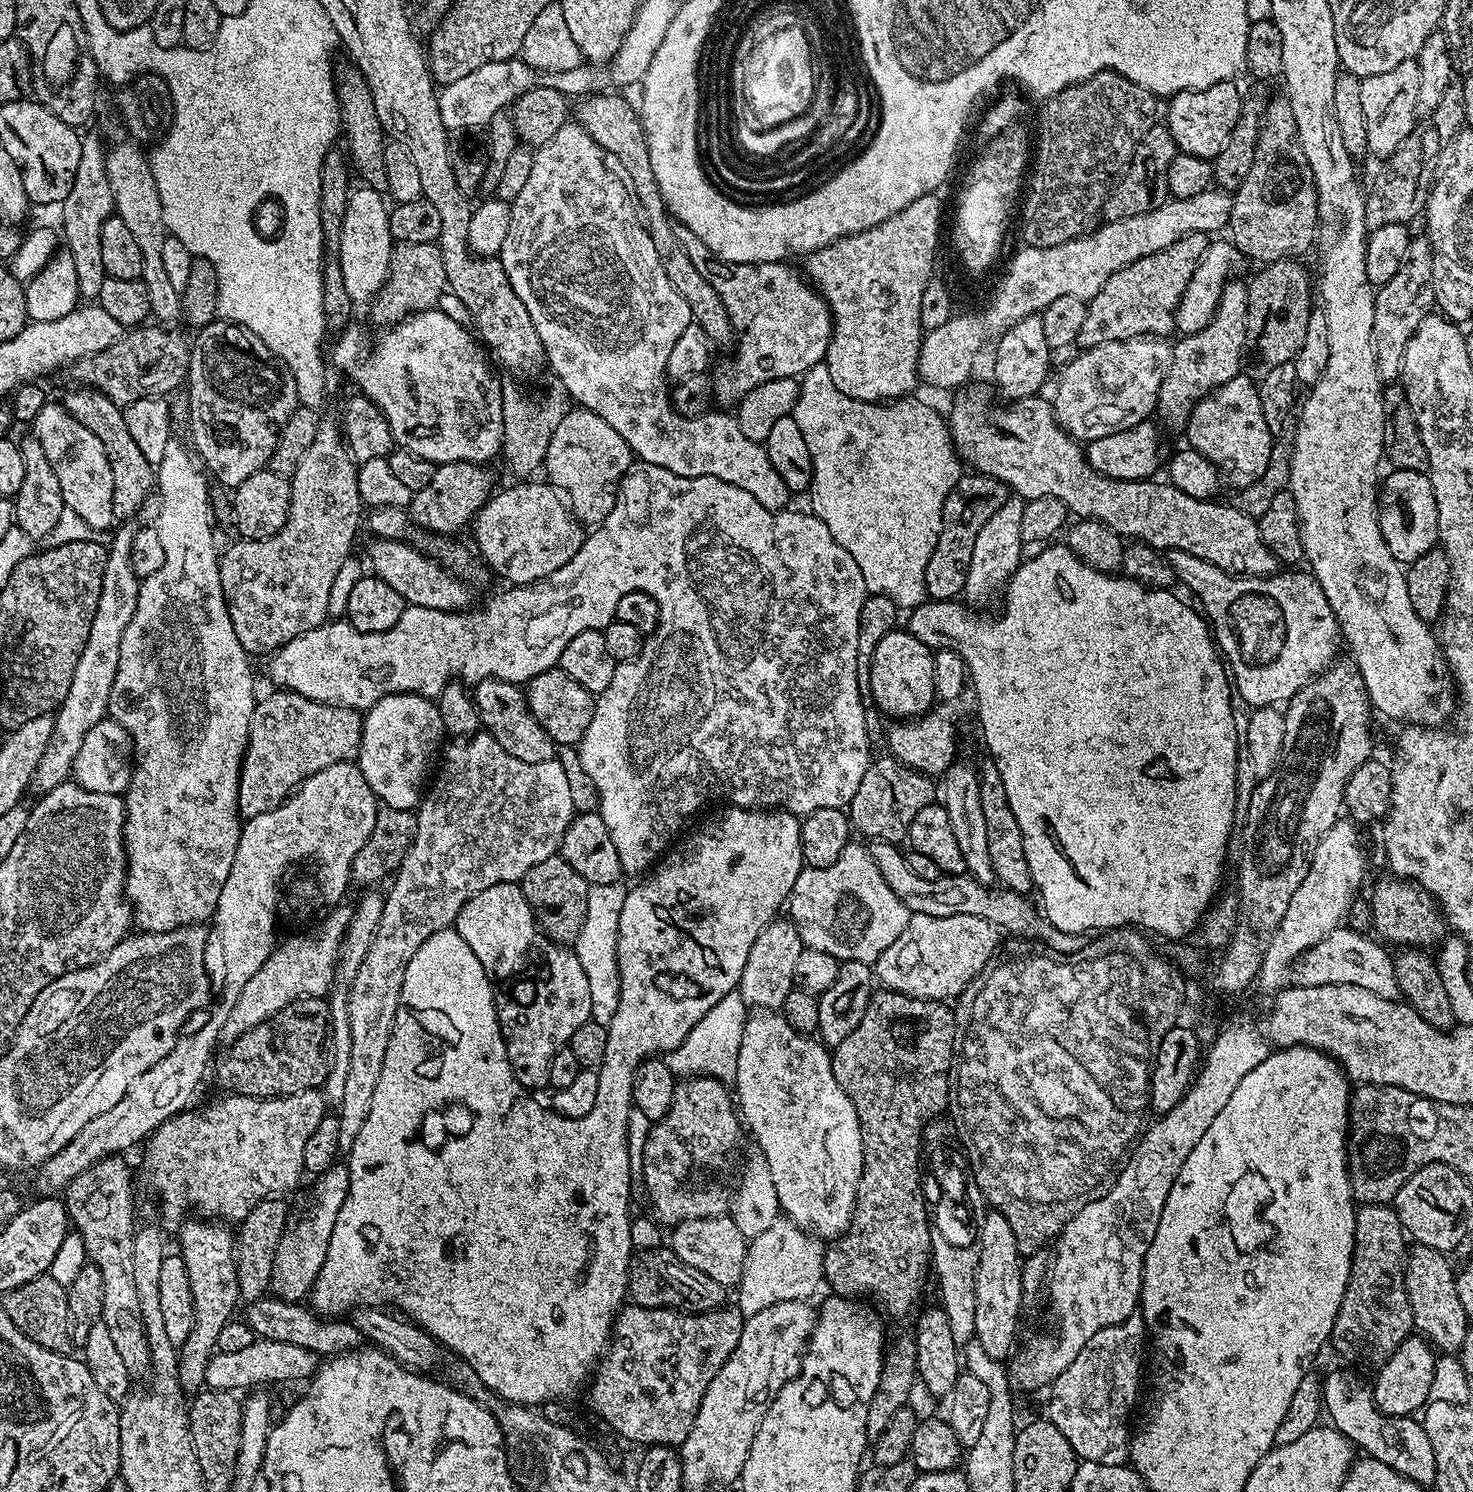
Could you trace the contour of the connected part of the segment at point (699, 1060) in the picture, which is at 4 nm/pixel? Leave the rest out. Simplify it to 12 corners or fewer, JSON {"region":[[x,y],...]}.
{"region":[[726,994],[677,1046],[675,1067],[735,1081],[750,1006]]}

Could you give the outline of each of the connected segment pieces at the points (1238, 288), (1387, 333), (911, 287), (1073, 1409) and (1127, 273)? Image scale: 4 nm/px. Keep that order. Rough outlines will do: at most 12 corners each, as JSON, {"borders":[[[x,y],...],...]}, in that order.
{"borders":[[[1225,284],[1207,326],[1172,344],[1155,411],[1187,429],[1193,406],[1241,375],[1248,284]],[[1413,239],[1375,293],[1381,381],[1400,374],[1406,342],[1436,303],[1434,258]],[[939,195],[807,253],[855,400],[918,385]],[[1144,1317],[1098,1330],[1050,1385],[1081,1461],[1127,1465]],[[1183,236],[1122,266],[1075,343],[1167,337],[1209,243]]]}

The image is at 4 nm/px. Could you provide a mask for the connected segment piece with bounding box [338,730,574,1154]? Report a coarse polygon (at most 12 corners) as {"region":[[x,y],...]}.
{"region":[[452,742],[346,988],[347,1154],[410,958],[490,886],[557,855],[559,760]]}

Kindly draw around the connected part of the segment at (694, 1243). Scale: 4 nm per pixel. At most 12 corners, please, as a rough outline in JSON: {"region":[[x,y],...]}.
{"region":[[731,1215],[671,1229],[675,1259],[739,1285],[749,1241]]}

